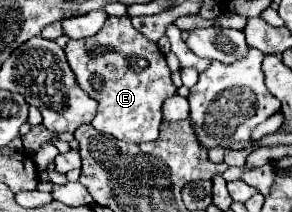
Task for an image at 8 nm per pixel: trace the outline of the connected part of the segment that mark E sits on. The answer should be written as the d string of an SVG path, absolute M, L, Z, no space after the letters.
M108 16L102 30L90 38L70 40L66 46L68 64L78 80L78 86L98 100L98 114L92 126L104 134L112 134L124 142L154 142L160 132L162 104L154 110L154 90L164 94L164 100L176 94L170 80L170 68L158 44L138 34L130 26L130 18Z

